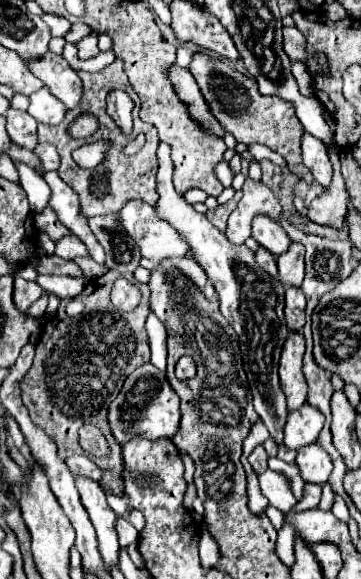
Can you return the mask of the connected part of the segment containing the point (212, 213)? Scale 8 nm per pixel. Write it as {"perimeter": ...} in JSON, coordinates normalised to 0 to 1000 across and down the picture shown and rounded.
{"perimeter":[[[665,328],[648,335],[643,345],[632,345],[626,352],[615,352],[604,363],[576,363],[576,366],[571,366],[571,377],[607,397],[623,401],[632,373],[637,373],[637,366],[654,359],[659,345],[665,345]]]}

